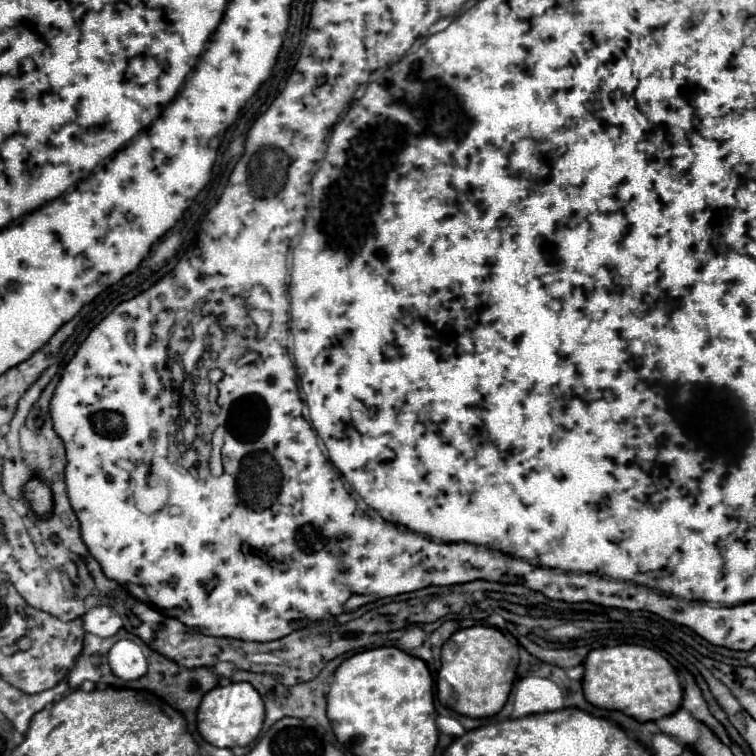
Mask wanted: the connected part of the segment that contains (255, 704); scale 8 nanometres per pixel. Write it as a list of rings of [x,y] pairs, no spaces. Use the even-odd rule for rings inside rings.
[[[232,682],[210,690],[198,708],[198,732],[218,748],[234,748],[252,744],[264,726],[264,702],[256,688],[248,682]]]

